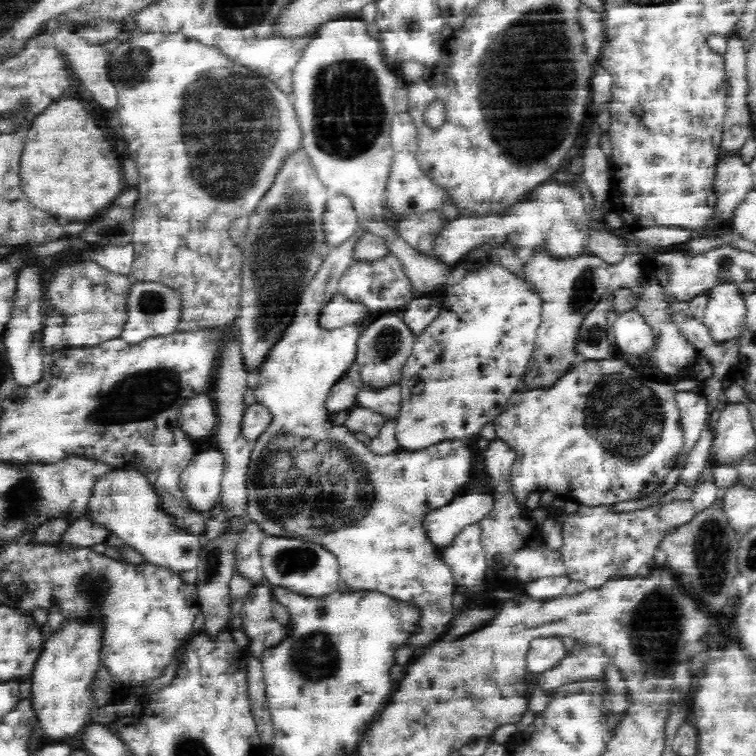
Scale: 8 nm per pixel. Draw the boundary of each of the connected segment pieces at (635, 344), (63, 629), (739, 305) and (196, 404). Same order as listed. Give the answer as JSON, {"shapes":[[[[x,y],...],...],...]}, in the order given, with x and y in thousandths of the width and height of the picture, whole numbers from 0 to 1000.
{"shapes":[[[[841,411],[815,417],[810,429],[813,460],[839,471],[852,471],[854,460],[862,458],[862,438]]],[[[85,824],[57,852],[40,894],[42,921],[38,927],[49,963],[54,966],[56,974],[61,975],[61,981],[79,981],[111,963],[114,947],[124,934],[119,907],[124,902],[127,884],[134,878],[130,857],[132,832],[124,824]]],[[[952,377],[938,382],[938,398],[929,429],[942,450],[958,452],[985,437],[987,403],[974,377]]],[[[275,520],[245,528],[237,548],[235,563],[246,579],[255,586],[265,585],[270,577],[283,574],[280,571],[290,560],[284,534]]]]}

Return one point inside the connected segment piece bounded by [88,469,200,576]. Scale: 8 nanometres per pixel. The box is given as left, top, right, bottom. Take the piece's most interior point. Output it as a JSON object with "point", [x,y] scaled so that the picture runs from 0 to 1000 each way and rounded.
{"point":[167,665]}

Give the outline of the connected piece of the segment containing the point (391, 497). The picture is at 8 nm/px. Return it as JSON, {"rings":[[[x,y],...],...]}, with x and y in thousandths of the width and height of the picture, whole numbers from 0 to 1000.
{"rings":[[[478,302],[471,304],[468,312],[454,320],[450,328],[439,331],[433,335],[430,343],[426,345],[421,360],[415,364],[415,368],[410,370],[410,376],[402,382],[402,386],[397,390],[396,401],[392,406],[392,415],[388,418],[384,431],[378,435],[376,444],[370,448],[370,452],[365,455],[362,463],[357,467],[357,471],[352,475],[348,481],[347,492],[337,499],[340,501],[333,507],[340,532],[351,534],[357,545],[361,548],[360,558],[357,563],[340,579],[336,585],[337,593],[331,606],[331,616],[327,622],[327,671],[325,680],[328,690],[339,692],[344,701],[351,709],[366,709],[366,710],[392,710],[397,713],[415,713],[415,716],[426,721],[430,726],[434,726],[447,739],[450,753],[450,780],[458,783],[471,782],[487,782],[487,783],[503,783],[505,786],[517,788],[520,792],[529,794],[532,796],[544,796],[553,804],[558,806],[558,820],[557,832],[554,837],[550,837],[544,844],[544,852],[550,857],[558,857],[561,852],[571,849],[574,844],[579,844],[590,831],[593,825],[598,823],[598,815],[601,815],[601,802],[598,802],[598,788],[601,788],[602,775],[601,767],[598,766],[598,758],[593,750],[587,750],[577,734],[574,734],[575,722],[569,717],[569,713],[561,705],[561,700],[556,697],[561,683],[565,683],[566,677],[583,672],[601,657],[612,652],[615,642],[623,635],[623,614],[627,608],[627,603],[623,601],[618,585],[608,582],[587,582],[581,587],[574,587],[571,591],[565,591],[553,597],[532,595],[526,598],[519,598],[513,602],[497,602],[497,598],[492,598],[492,593],[488,593],[488,583],[478,586],[468,573],[458,570],[458,567],[450,562],[439,562],[434,556],[434,545],[429,538],[430,529],[437,521],[438,513],[458,497],[460,487],[468,481],[472,467],[472,450],[481,437],[488,422],[478,419],[471,423],[468,429],[455,429],[452,434],[440,434],[439,437],[425,435],[421,433],[421,415],[423,409],[439,394],[439,390],[446,386],[446,376],[450,370],[451,364],[463,351],[463,339],[466,339],[466,331],[468,329],[471,315],[476,308],[481,308]]]}

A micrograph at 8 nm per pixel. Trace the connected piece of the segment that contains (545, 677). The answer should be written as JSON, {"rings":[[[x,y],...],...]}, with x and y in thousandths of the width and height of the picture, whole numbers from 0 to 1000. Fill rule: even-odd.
{"rings":[[[758,854],[750,866],[730,885],[709,894],[712,907],[722,915],[741,910],[743,905],[762,899],[796,897],[799,876],[804,876],[799,862],[786,854]]]}

